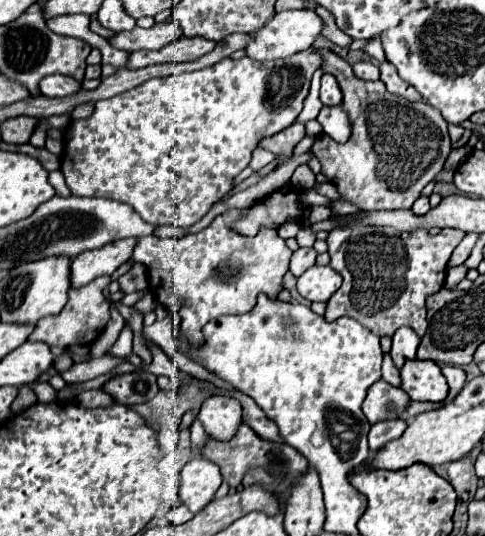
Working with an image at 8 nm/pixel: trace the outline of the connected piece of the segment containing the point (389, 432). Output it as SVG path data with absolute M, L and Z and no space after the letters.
M400 419L394 421L380 421L370 427L368 433L368 445L370 445L370 455L374 455L380 447L384 447L388 441L398 439L406 429L406 423Z

